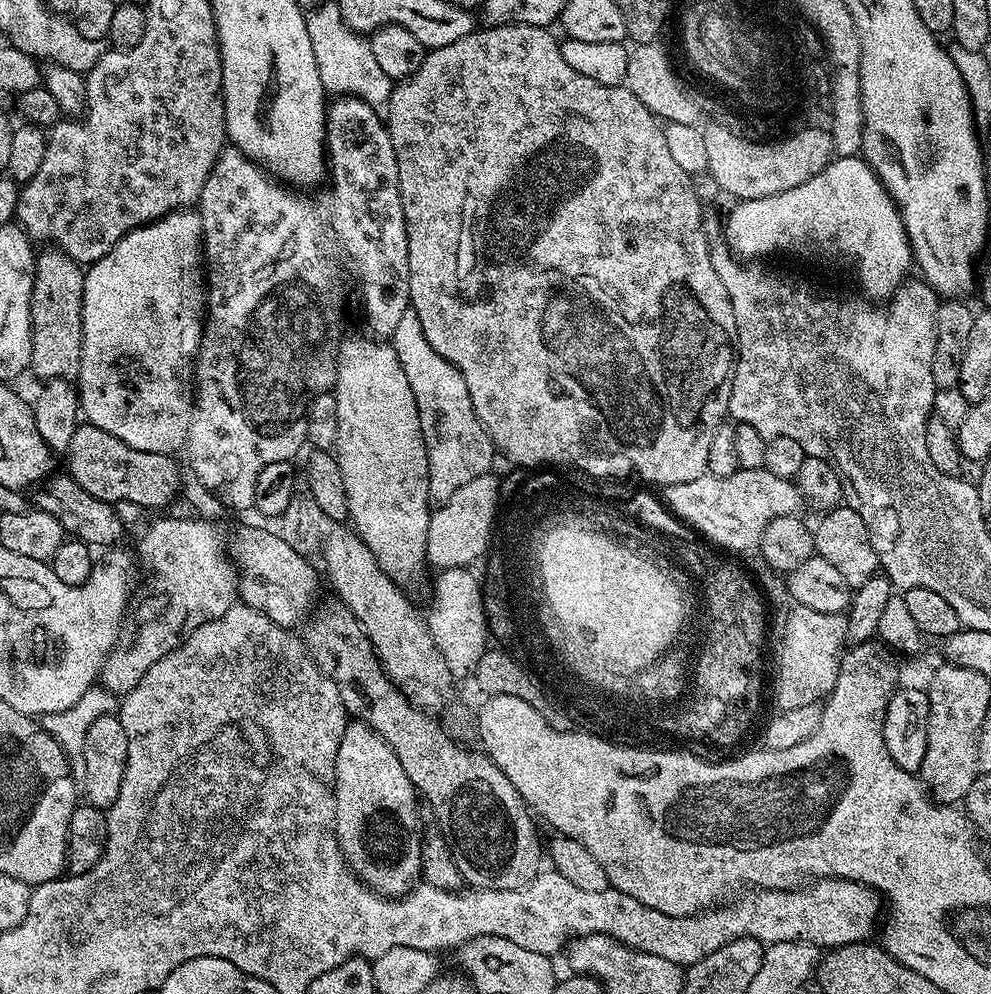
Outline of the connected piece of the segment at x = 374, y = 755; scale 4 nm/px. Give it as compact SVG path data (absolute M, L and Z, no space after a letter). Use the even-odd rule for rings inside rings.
M353 719L338 742L338 758L334 766L336 779L336 837L344 855L344 861L356 873L362 883L378 896L399 898L407 896L422 880L422 823L416 809L418 793L406 778L398 754L373 728L363 720Z

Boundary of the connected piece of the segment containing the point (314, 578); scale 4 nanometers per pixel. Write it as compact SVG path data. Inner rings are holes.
M240 528L230 540L230 552L238 573L238 596L246 606L266 614L270 622L289 630L295 629L313 611L320 580L322 584L321 573L307 555L286 546L276 530Z

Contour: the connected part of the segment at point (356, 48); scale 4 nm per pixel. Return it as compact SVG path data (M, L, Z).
M339 3L320 4L312 13L307 13L306 19L310 30L310 47L314 50L318 78L322 78L325 93L356 96L373 106L387 105L392 97L394 81L378 67L374 50L370 50L368 40L361 33L346 26Z

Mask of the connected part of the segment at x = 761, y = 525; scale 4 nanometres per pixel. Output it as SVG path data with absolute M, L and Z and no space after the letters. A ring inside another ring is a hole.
M765 467L758 470L741 468L739 472L730 474L730 478L706 474L702 478L694 478L694 482L667 485L663 492L663 503L677 520L687 524L717 549L729 553L744 552L751 544L752 547L759 545L760 535L772 519L793 514L802 504L800 490L795 483L778 478L778 474L770 474Z

